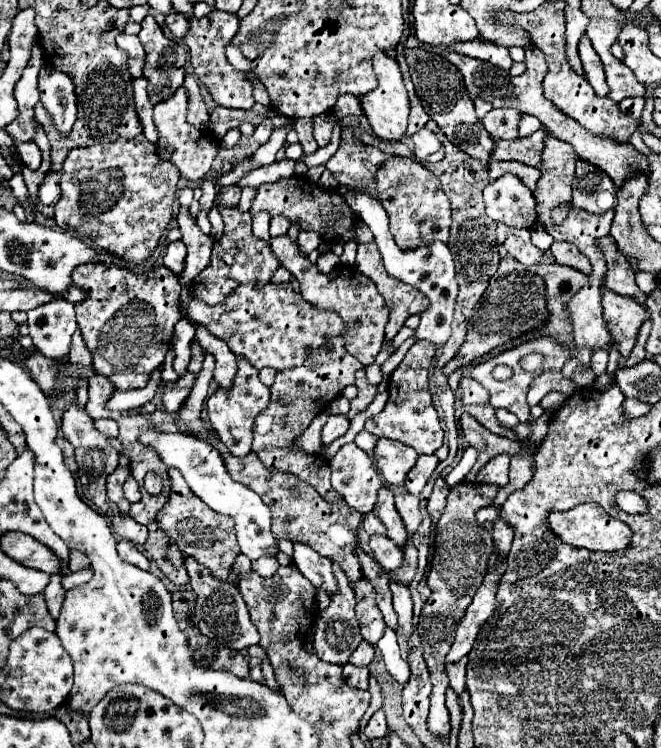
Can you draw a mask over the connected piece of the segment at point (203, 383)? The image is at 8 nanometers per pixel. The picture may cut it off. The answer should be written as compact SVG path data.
M204 351L204 367L198 373L198 379L196 379L196 385L192 389L192 395L182 405L182 409L176 413L178 427L180 429L188 429L190 433L194 433L198 437L204 437L204 439L214 439L206 431L204 423L200 421L200 411L202 411L202 403L204 403L206 393L208 393L208 385L210 385L210 379L212 379L212 371L214 371L214 357L208 351Z

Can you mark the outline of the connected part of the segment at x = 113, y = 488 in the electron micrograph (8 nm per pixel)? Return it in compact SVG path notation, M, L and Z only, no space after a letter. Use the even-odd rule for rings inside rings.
M118 467L118 469L108 477L108 481L106 481L108 497L110 497L110 501L114 501L114 503L120 507L122 513L128 513L128 509L130 509L130 503L126 501L124 493L122 493L122 485L124 485L124 481L126 481L128 475L130 475L128 467Z

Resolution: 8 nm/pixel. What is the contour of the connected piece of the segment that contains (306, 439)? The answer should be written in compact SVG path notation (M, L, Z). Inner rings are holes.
M324 411L324 413L320 413L320 415L312 421L312 425L300 435L298 447L304 449L306 453L320 453L320 449L322 449L322 439L320 439L320 435L322 435L322 427L324 427L326 421L328 421L328 415L326 415L326 411Z

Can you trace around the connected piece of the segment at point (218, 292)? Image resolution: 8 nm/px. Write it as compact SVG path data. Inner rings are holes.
M220 205L220 215L226 223L226 229L224 229L222 237L218 241L214 241L212 261L210 261L208 269L204 269L192 283L196 297L200 297L206 305L218 305L220 301L224 301L224 297L228 293L232 293L232 289L236 289L236 285L242 285L242 283L248 283L254 279L270 281L274 271L280 265L276 255L272 253L270 245L252 233L250 213L242 213L238 207Z

